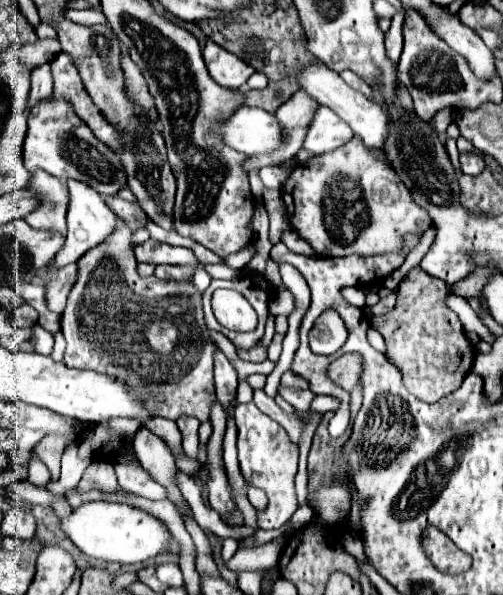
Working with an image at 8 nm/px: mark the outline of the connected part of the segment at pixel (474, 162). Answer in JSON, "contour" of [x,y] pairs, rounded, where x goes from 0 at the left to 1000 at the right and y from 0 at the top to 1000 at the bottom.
{"contour":[[[918,255],[915,259],[915,279],[918,279],[922,292],[946,296],[962,282],[962,266],[954,259],[942,259],[942,255]]]}

